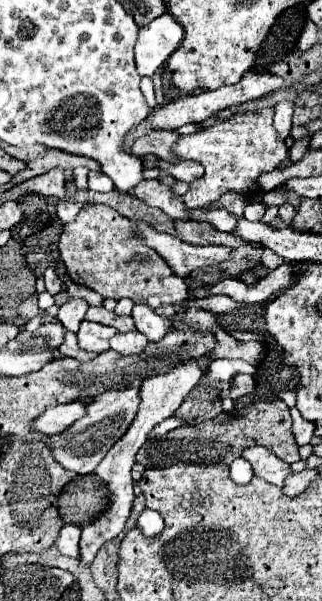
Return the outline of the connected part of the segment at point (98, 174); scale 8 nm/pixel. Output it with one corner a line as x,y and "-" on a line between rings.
90,171
90,173
88,173
88,187
90,187
92,191
102,191
102,193
106,193
106,191
112,191
112,189
114,189
114,183
112,183
112,179
108,179
108,175
104,175
102,171

